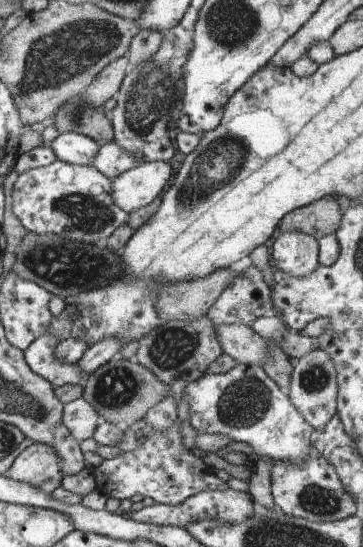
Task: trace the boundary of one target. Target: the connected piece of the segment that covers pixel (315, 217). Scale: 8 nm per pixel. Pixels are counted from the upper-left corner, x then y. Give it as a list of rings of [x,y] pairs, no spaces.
[[[321,198],[305,207],[289,212],[281,220],[280,232],[303,232],[320,240],[323,236],[335,234],[341,226],[344,211],[337,200]]]

